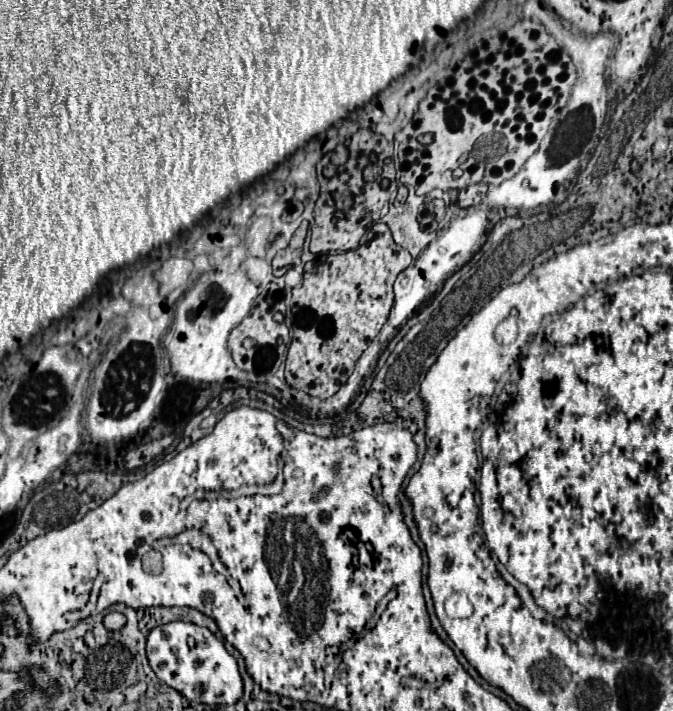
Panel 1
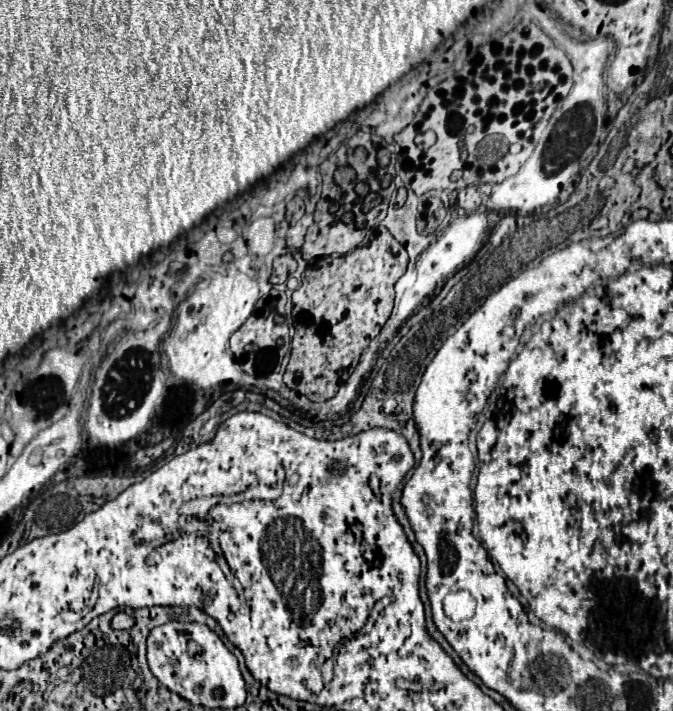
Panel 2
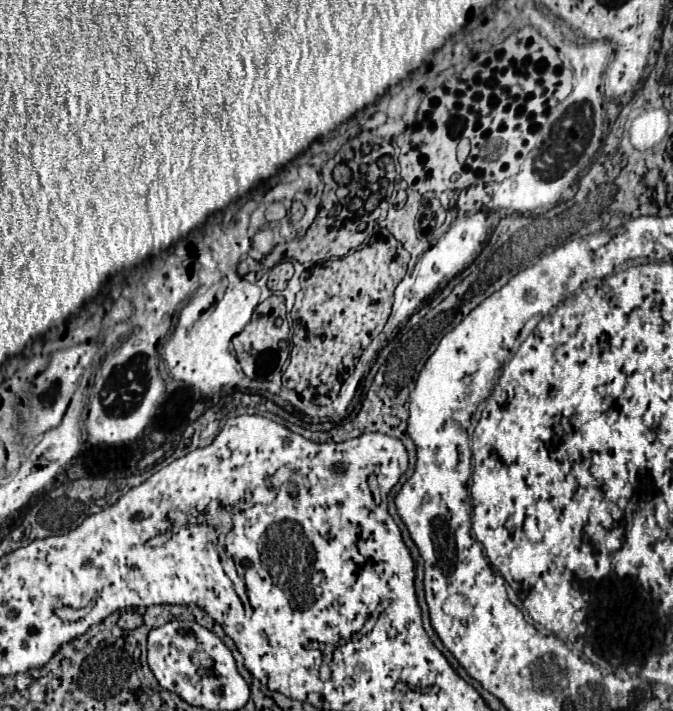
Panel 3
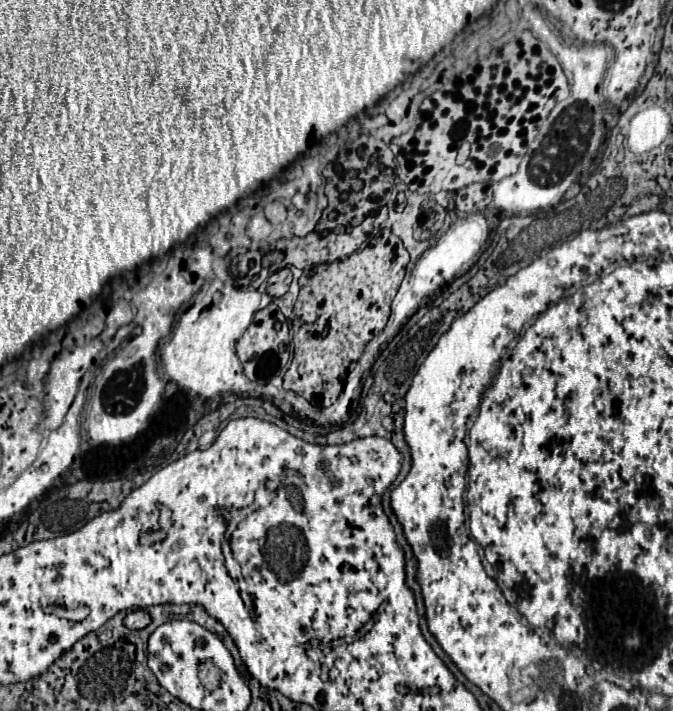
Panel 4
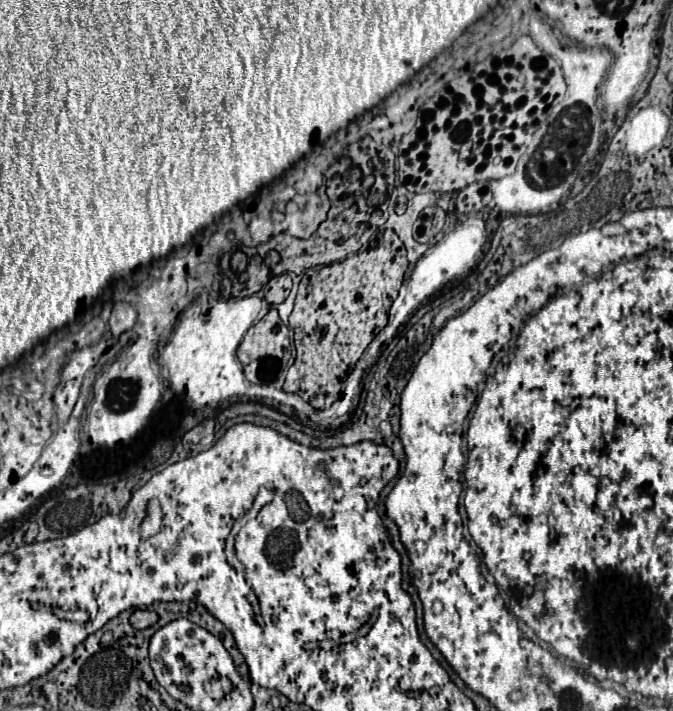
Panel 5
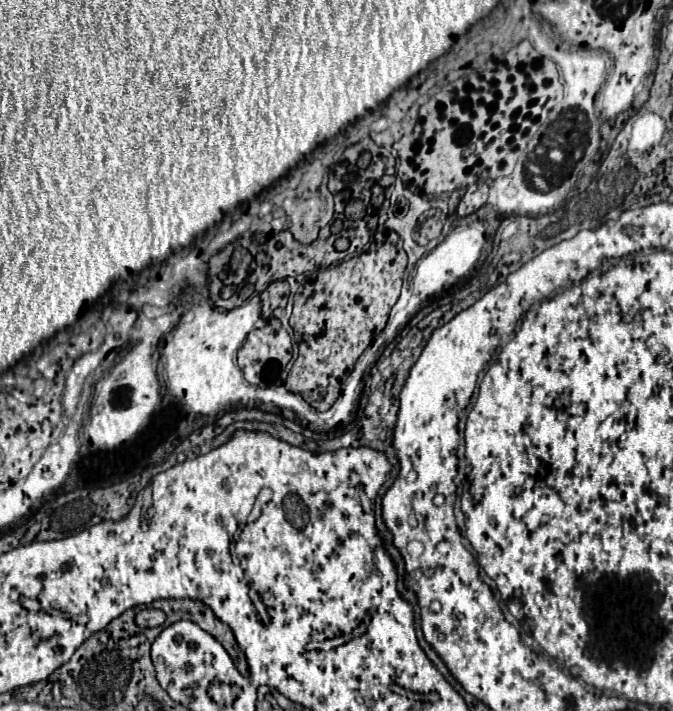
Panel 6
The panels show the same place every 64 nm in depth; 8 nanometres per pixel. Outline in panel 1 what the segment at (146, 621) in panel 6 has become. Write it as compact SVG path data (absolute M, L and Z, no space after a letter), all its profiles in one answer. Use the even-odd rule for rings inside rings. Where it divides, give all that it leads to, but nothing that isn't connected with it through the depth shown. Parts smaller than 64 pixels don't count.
M108 612L104 616L104 626L108 630L120 630L124 626L124 616L120 612Z

